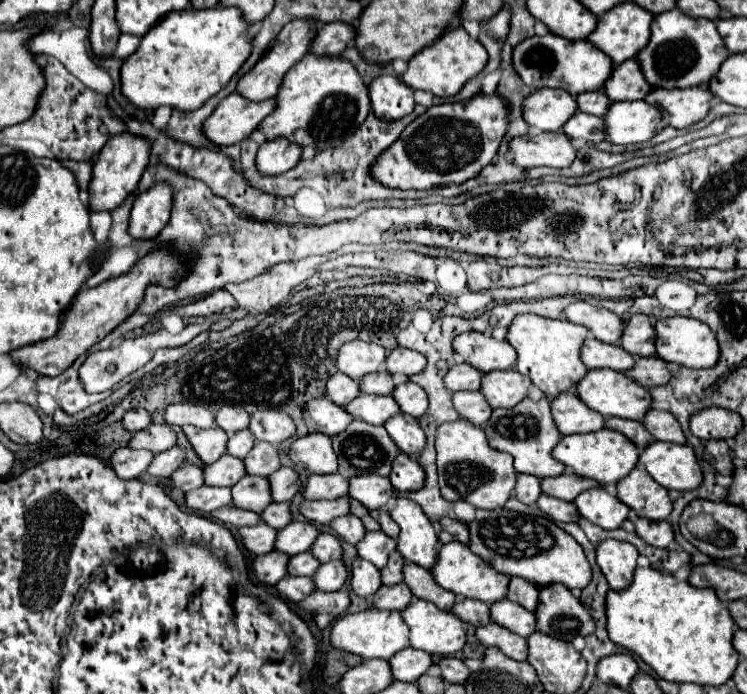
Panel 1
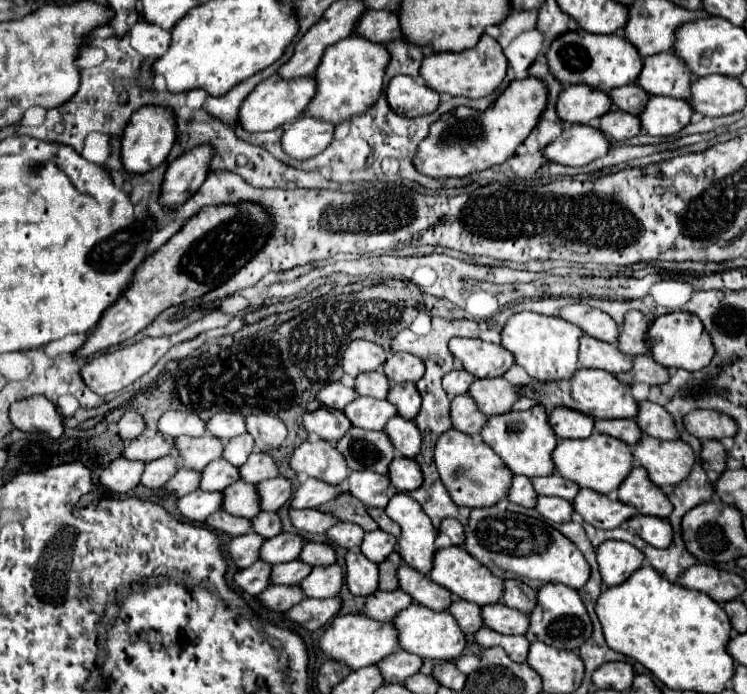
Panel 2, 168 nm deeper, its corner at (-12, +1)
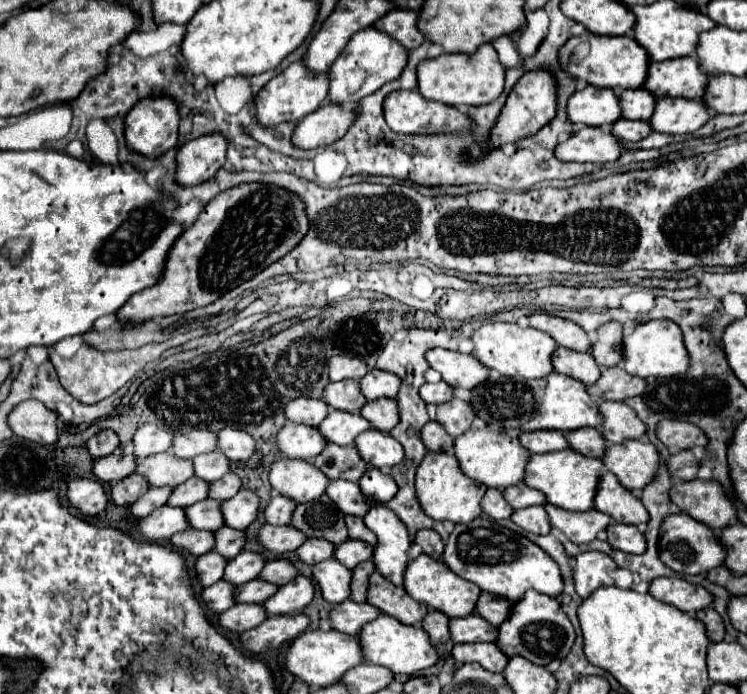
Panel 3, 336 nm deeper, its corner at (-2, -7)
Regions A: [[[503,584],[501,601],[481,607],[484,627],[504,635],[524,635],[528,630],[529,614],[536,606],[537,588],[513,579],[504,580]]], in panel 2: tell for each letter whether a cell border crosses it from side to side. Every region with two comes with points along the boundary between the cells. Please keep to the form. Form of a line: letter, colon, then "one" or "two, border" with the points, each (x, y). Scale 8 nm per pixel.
A: two, border (501, 602), (524, 611), (528, 615)

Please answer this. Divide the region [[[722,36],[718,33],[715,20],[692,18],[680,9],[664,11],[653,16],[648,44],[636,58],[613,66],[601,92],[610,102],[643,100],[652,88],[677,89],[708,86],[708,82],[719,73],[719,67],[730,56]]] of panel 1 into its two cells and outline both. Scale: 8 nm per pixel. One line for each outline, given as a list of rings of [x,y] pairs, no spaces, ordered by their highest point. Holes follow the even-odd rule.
[[[675,8],[653,16],[650,39],[637,53],[636,59],[652,88],[682,89],[708,86],[730,54],[718,33],[715,20],[688,17]]]
[[[636,58],[613,66],[611,75],[601,88],[610,102],[643,100],[651,90],[652,86],[646,82]]]

